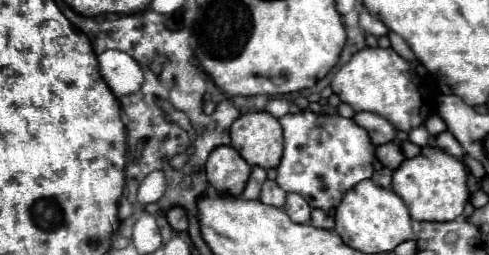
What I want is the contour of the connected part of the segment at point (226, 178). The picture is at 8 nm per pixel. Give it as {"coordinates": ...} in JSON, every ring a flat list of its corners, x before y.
{"coordinates":[[232,145,216,147,206,161,208,183,218,193,228,193,236,197,244,191,246,181,250,177,250,169,252,167,242,159,242,155]]}

